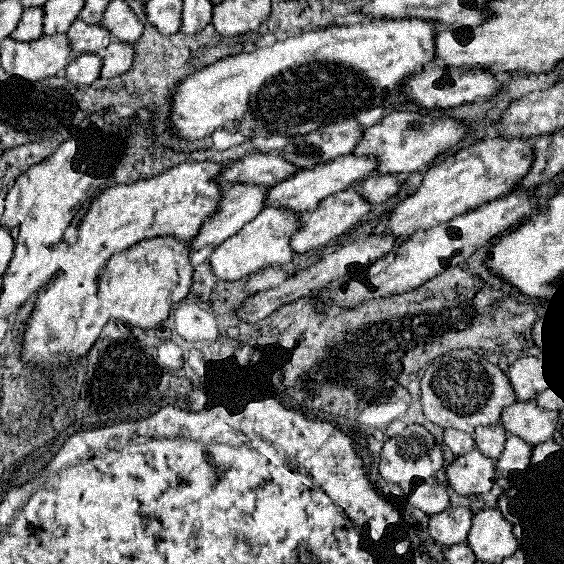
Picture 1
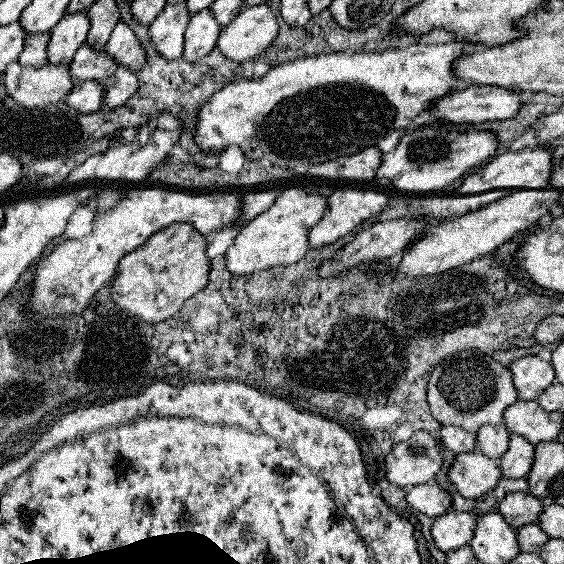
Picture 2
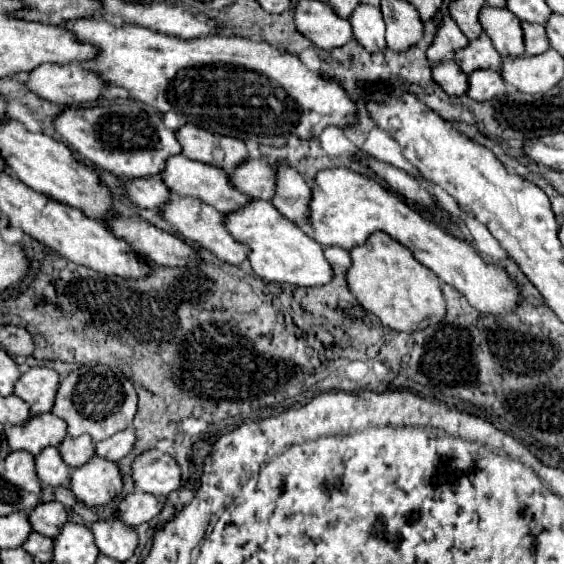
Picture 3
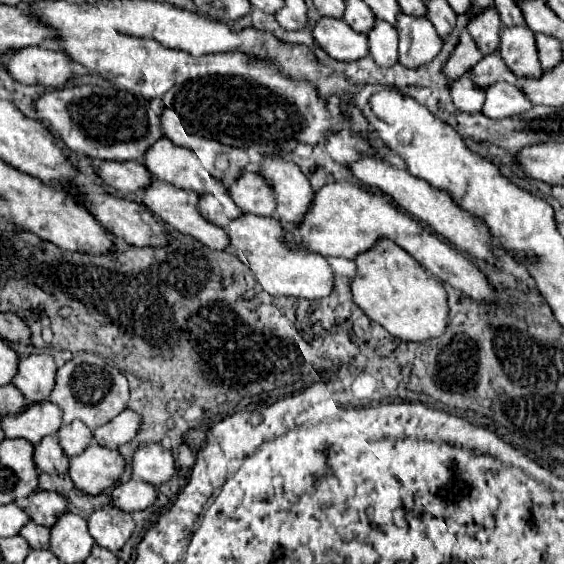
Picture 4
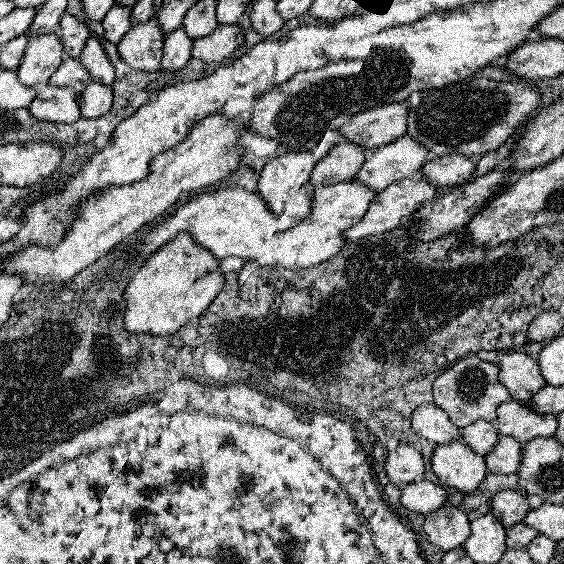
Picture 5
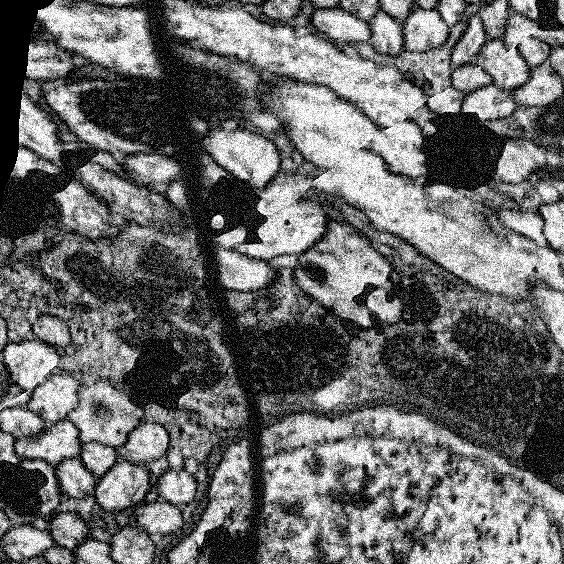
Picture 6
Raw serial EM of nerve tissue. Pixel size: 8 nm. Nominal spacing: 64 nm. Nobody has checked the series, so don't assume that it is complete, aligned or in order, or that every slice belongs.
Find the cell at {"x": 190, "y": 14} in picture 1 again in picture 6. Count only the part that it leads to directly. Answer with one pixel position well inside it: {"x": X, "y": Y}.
{"x": 386, "y": 35}

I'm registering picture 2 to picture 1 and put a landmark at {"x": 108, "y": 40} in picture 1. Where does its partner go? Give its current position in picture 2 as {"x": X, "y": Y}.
{"x": 118, "y": 62}

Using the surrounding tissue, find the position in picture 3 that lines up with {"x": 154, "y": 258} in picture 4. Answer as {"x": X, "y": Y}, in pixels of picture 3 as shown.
{"x": 163, "y": 271}

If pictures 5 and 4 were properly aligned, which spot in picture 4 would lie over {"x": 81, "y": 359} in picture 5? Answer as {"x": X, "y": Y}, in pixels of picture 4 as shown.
{"x": 483, "y": 358}

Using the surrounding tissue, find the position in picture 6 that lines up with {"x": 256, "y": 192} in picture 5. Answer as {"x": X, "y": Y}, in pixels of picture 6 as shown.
{"x": 284, "y": 174}

